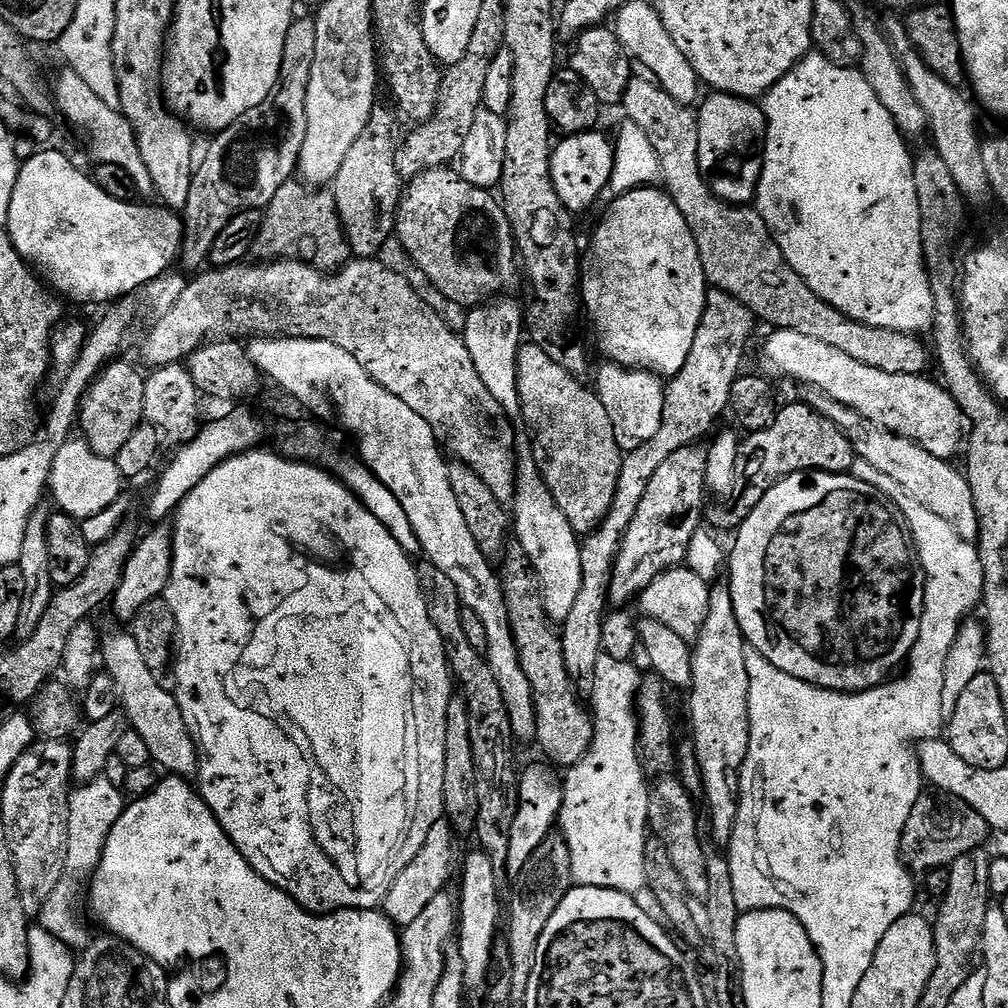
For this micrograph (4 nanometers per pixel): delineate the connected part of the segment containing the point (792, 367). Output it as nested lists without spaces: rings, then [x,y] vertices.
[[[778,328],[771,333],[772,337],[764,344],[764,356],[768,364],[780,376],[789,376],[792,380],[801,380],[809,384],[809,389],[825,392],[850,410],[862,414],[870,422],[882,426],[886,430],[896,432],[902,438],[913,440],[918,446],[930,450],[934,458],[951,461],[952,456],[961,455],[962,445],[966,440],[966,421],[964,412],[954,402],[952,395],[943,383],[928,380],[927,375],[911,376],[910,374],[886,374],[886,370],[874,370],[874,366],[862,366],[862,362],[854,362],[850,354],[842,354],[842,350],[834,350],[834,346],[825,346],[818,338],[806,338],[806,334],[797,334],[789,328]]]

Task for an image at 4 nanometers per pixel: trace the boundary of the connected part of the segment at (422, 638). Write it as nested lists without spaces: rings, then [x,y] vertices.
[[[253,450],[243,452],[240,456],[232,456],[224,460],[217,468],[210,470],[194,490],[180,504],[174,513],[176,528],[172,533],[172,573],[168,579],[168,588],[163,594],[163,599],[168,601],[170,610],[174,610],[174,622],[176,623],[176,639],[178,647],[174,652],[174,695],[182,714],[186,718],[186,726],[192,732],[196,740],[196,746],[200,749],[200,766],[198,769],[198,791],[200,797],[206,802],[208,810],[218,818],[222,830],[234,842],[234,846],[250,862],[252,869],[262,878],[266,878],[274,886],[278,886],[286,894],[294,898],[308,912],[323,914],[325,912],[340,912],[344,908],[375,908],[383,905],[390,886],[394,886],[394,878],[414,862],[414,854],[422,850],[434,822],[438,822],[444,816],[444,787],[446,786],[446,710],[454,695],[454,677],[448,667],[448,655],[444,649],[442,638],[438,630],[434,630],[434,622],[430,622],[430,614],[426,610],[426,598],[422,594],[422,586],[418,582],[416,573],[417,565],[413,557],[408,556],[394,542],[390,530],[366,510],[359,500],[352,495],[350,489],[344,487],[331,472],[307,462],[290,460],[287,455],[276,452],[264,452],[265,450]]]

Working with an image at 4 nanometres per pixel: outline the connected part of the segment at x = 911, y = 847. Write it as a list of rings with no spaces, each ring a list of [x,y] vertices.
[[[924,790],[918,802],[914,802],[910,818],[906,818],[900,855],[913,873],[924,874],[933,868],[948,868],[964,854],[983,849],[988,844],[988,835],[986,818],[982,818],[974,806],[939,790]]]

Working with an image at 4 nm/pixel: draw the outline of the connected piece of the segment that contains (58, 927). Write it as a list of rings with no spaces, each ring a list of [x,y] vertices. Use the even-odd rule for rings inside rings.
[[[101,778],[73,787],[68,797],[70,826],[68,827],[66,872],[62,882],[54,890],[54,894],[46,898],[46,906],[42,906],[38,924],[73,950],[89,948],[94,939],[94,933],[88,929],[87,922],[80,917],[80,903],[83,900],[85,903],[86,881],[100,865],[106,838],[110,838],[110,830],[114,822],[118,822],[118,818],[124,813],[126,804],[125,801],[120,801],[120,796],[121,793],[113,789],[109,780]]]

